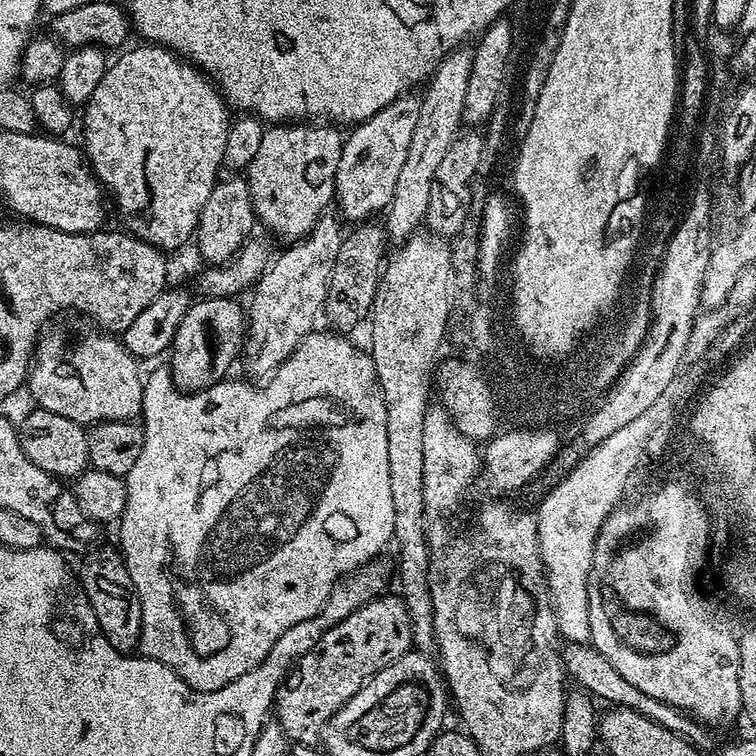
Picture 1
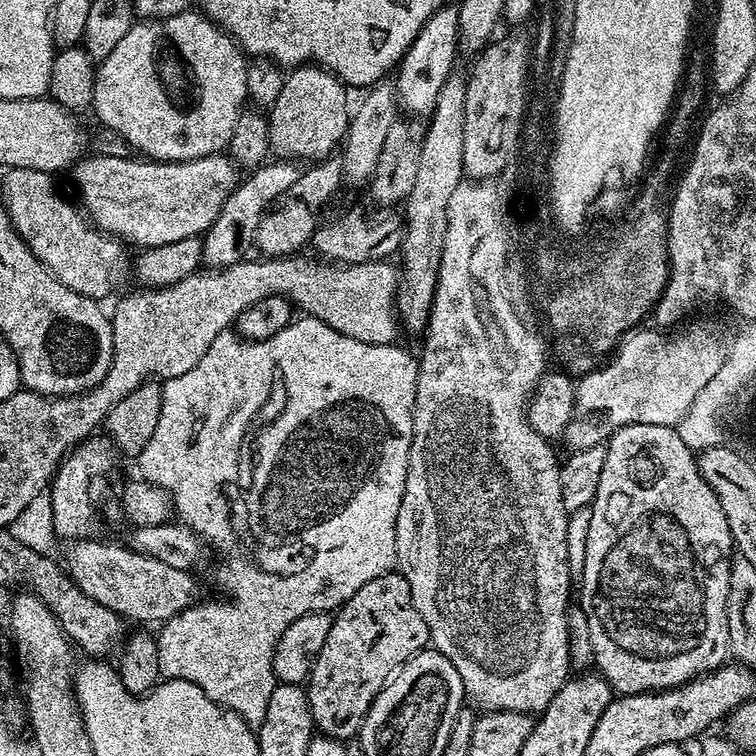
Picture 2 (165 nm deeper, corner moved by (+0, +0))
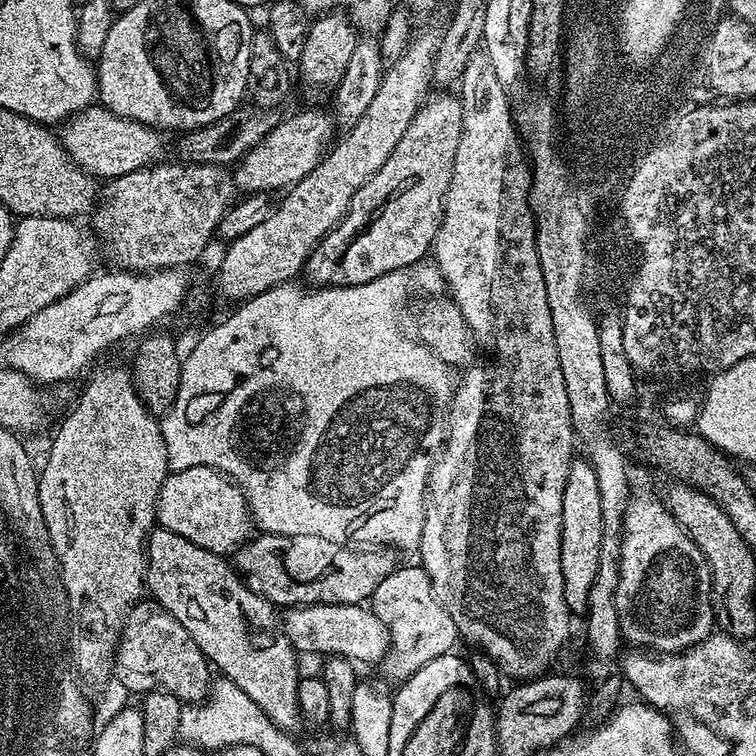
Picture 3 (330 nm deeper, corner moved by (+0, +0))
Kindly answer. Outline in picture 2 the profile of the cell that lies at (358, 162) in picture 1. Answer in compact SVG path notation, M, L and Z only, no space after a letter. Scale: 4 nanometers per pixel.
M445 6L439 8L430 19L418 30L412 45L398 65L397 78L394 78L398 104L404 108L409 117L427 118L431 116L434 106L438 102L438 94L446 78L457 67L456 56L460 47L460 27L458 26L459 7Z

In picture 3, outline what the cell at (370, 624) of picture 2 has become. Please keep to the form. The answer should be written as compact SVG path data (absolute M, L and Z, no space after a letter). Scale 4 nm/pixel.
M397 566L374 590L370 601L370 609L389 628L389 650L382 661L383 679L391 682L403 682L412 677L426 662L434 662L434 658L447 656L458 644L458 633L454 620L440 605L440 599L434 594L432 580L424 568L413 566L404 568Z

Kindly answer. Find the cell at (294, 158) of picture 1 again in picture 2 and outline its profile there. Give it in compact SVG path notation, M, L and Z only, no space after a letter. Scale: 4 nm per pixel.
M304 62L285 75L278 102L267 113L270 149L279 159L293 162L317 162L327 159L343 145L348 134L350 103L343 80L323 66Z

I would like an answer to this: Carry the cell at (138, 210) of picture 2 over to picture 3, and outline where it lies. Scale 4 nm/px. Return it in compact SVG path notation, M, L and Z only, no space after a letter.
M308 108L301 116L283 117L282 122L266 133L263 140L260 140L253 148L238 161L234 168L234 184L241 188L241 193L259 192L261 190L287 190L296 184L298 180L306 178L310 170L318 166L318 162L328 151L333 143L332 128L334 132L334 120L331 115L324 116L320 108Z

